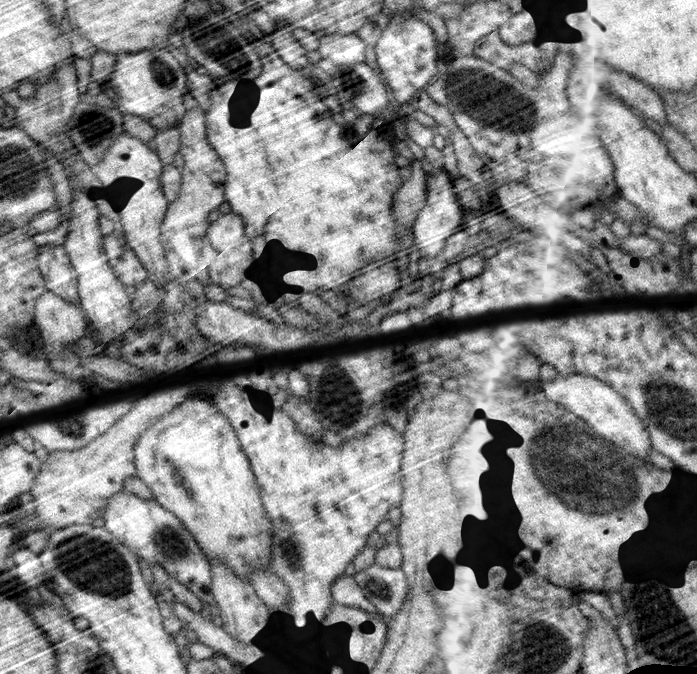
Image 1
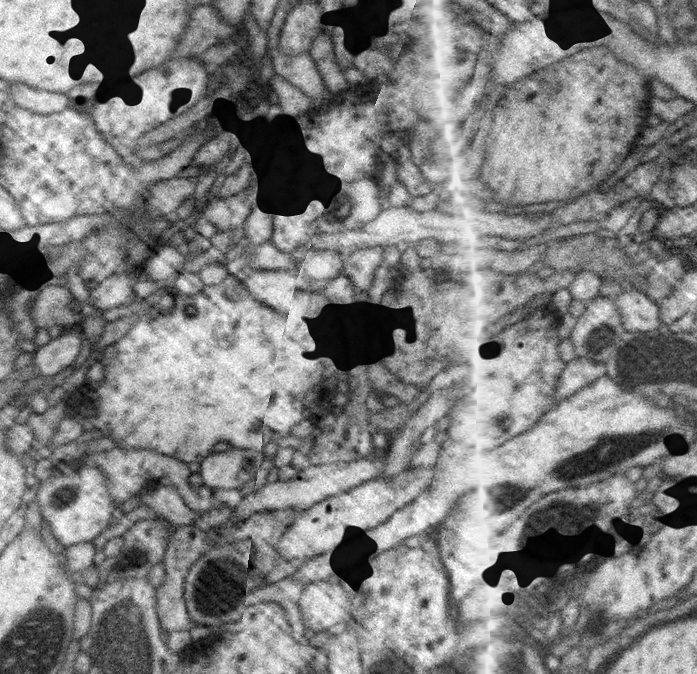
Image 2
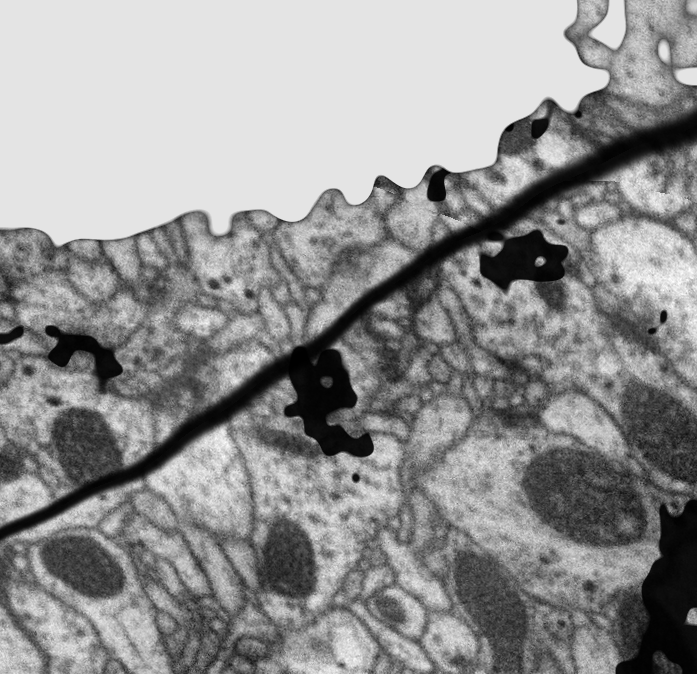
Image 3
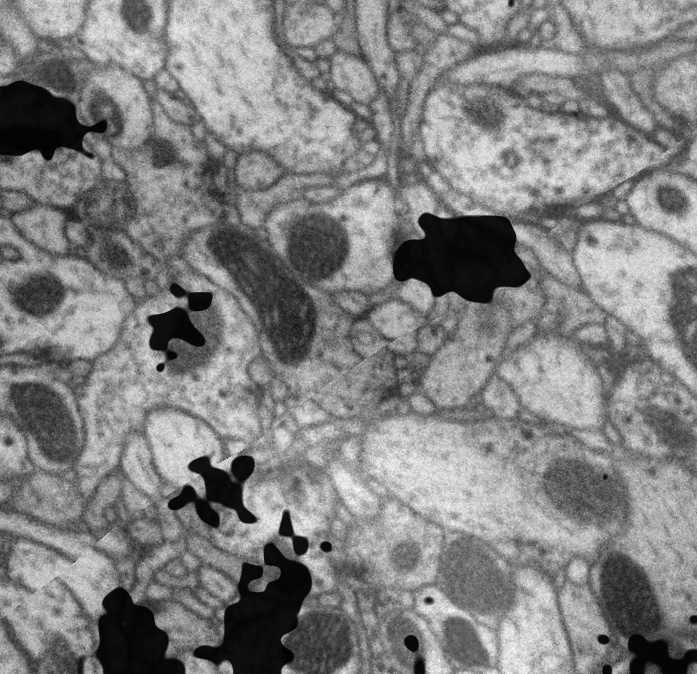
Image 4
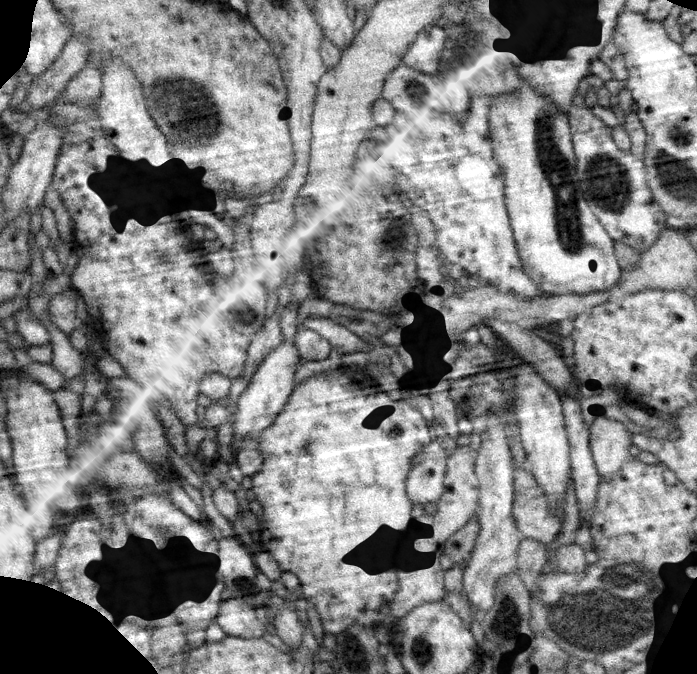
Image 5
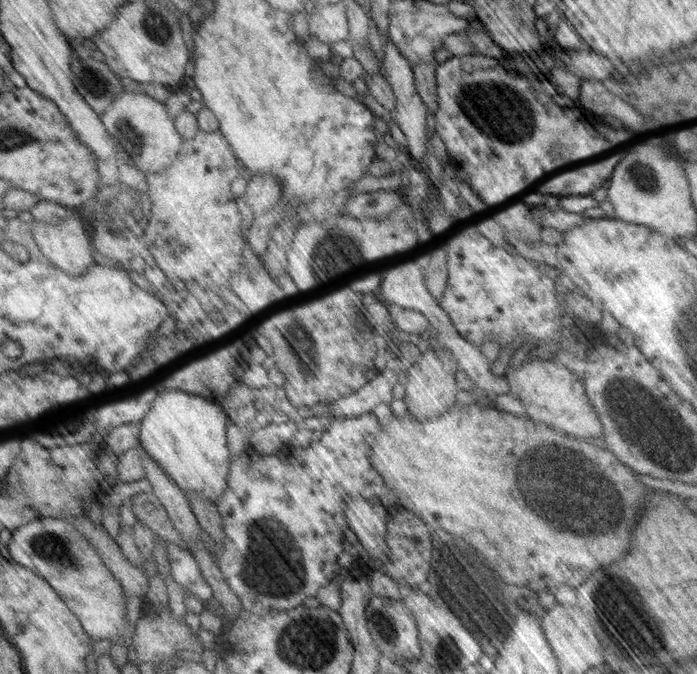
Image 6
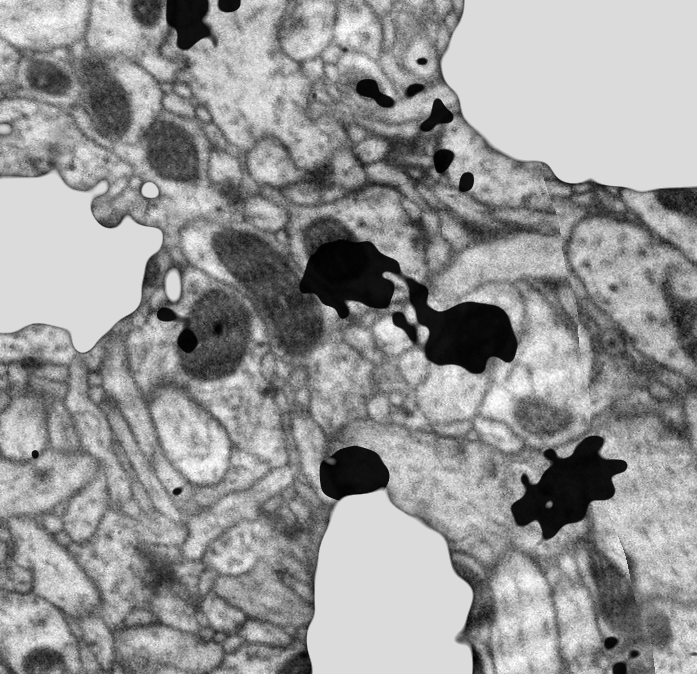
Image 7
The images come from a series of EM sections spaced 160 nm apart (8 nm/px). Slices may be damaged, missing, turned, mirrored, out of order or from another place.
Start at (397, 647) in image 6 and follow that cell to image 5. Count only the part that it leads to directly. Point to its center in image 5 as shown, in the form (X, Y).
(416, 94)

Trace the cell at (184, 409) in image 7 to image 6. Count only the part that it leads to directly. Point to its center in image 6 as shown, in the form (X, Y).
(185, 436)

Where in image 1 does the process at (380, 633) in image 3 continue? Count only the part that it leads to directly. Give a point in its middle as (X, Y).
(344, 590)

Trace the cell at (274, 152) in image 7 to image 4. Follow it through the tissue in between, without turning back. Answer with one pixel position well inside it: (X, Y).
(255, 170)

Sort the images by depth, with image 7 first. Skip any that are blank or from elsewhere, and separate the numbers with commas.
7, 4, 6, 3, 1, 5, 2

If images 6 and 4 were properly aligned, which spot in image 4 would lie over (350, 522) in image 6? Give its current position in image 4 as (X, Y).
(364, 524)

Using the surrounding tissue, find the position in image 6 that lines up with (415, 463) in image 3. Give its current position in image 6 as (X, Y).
(399, 455)

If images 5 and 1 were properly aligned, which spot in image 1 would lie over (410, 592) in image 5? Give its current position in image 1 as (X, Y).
(200, 136)

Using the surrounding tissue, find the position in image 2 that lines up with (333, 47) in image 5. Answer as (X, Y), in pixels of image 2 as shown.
(636, 236)

